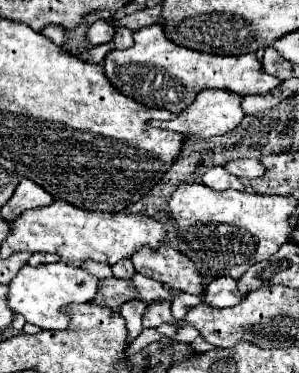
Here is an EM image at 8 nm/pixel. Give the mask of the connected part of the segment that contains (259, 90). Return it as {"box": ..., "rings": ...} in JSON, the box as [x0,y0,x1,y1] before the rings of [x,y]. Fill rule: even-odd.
{"box":[104,25,282,113],"rings":[[[148,25],[136,31],[134,47],[130,49],[110,51],[104,59],[104,73],[120,93],[132,97],[142,105],[168,109],[172,113],[184,111],[200,91],[210,87],[228,89],[238,95],[264,95],[274,91],[282,83],[278,77],[268,75],[262,69],[256,53],[246,53],[240,57],[220,57],[190,51],[172,43],[164,35],[162,25]]]}

